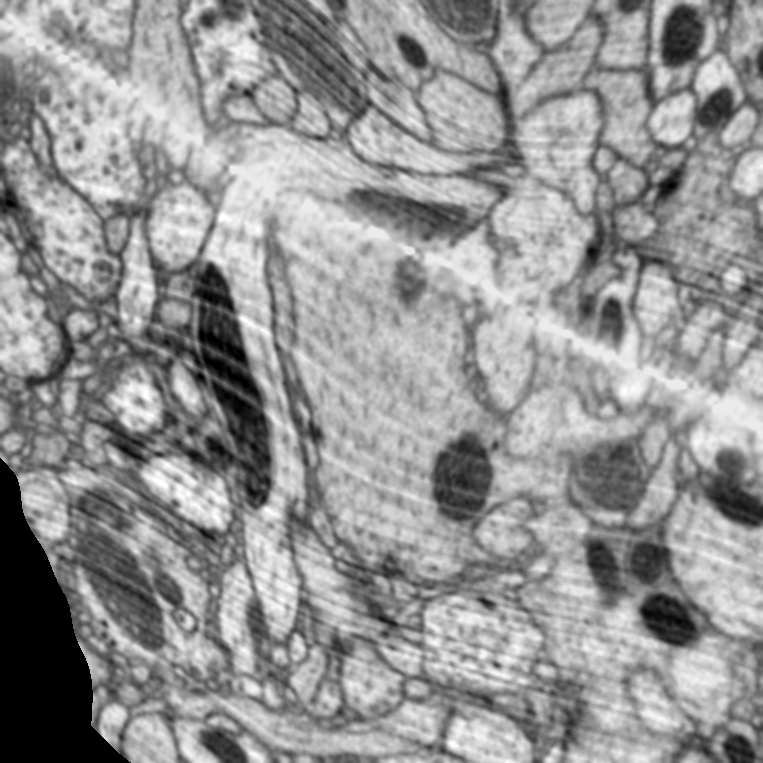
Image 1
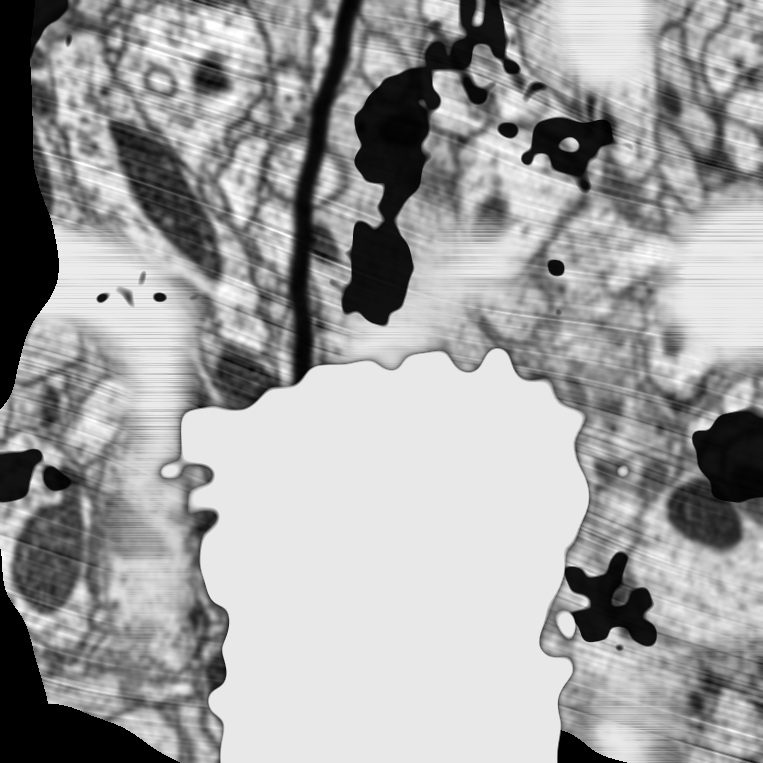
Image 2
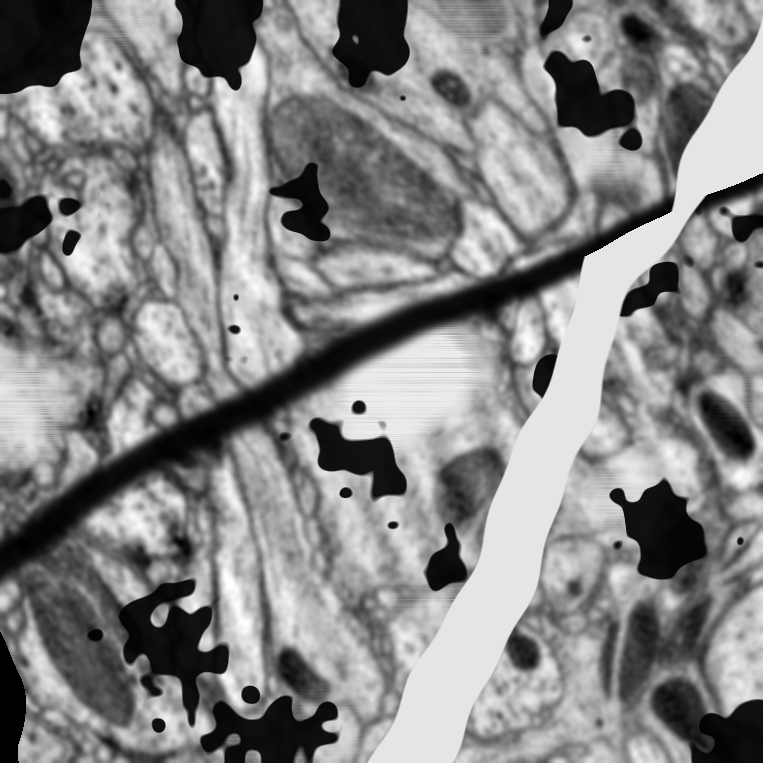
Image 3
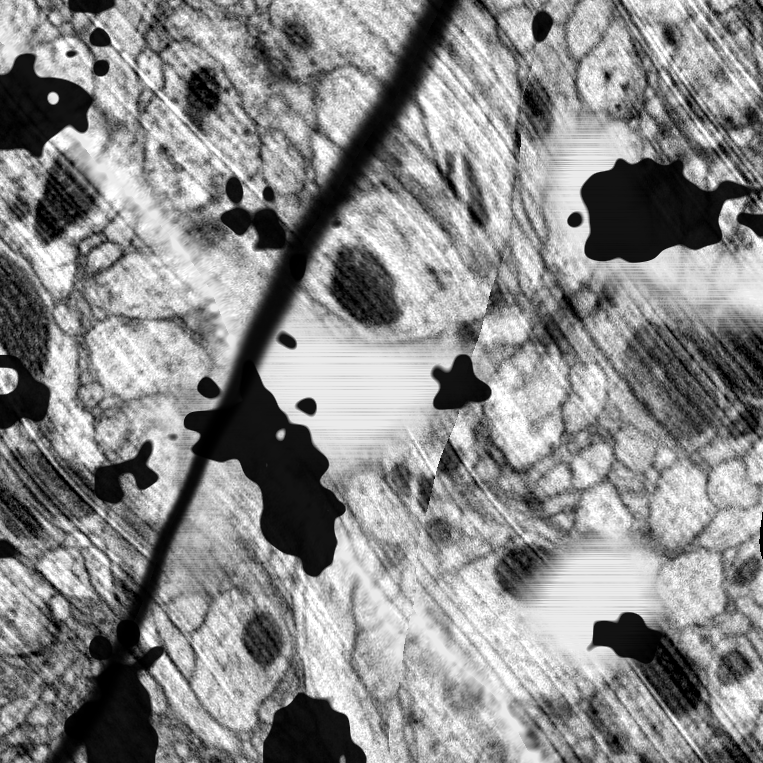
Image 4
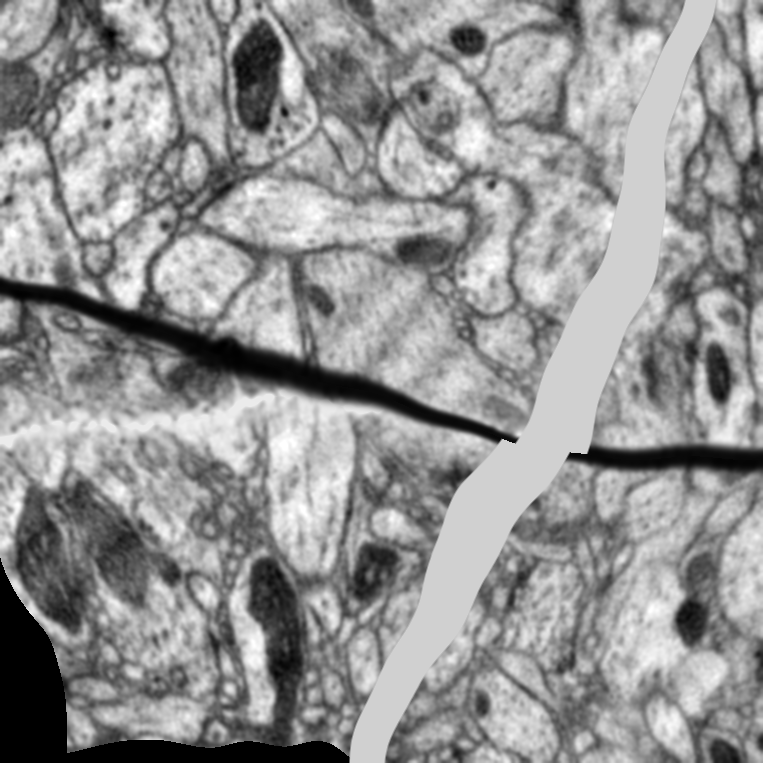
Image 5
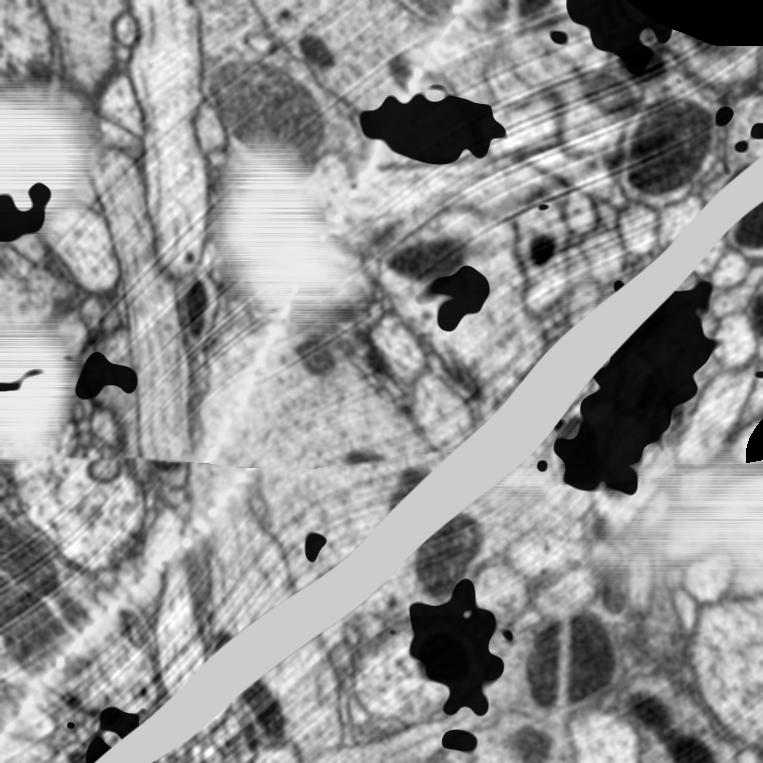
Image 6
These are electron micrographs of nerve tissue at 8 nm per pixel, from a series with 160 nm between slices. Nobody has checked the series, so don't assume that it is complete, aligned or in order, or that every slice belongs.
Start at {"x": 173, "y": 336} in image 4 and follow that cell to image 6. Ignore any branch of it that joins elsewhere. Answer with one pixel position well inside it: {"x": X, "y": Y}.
{"x": 83, "y": 241}

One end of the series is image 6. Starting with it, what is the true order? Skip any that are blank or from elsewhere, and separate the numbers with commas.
6, 3, 1, 5, 2, 4

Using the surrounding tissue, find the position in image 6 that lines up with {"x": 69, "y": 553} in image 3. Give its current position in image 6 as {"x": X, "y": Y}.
{"x": 44, "y": 563}

